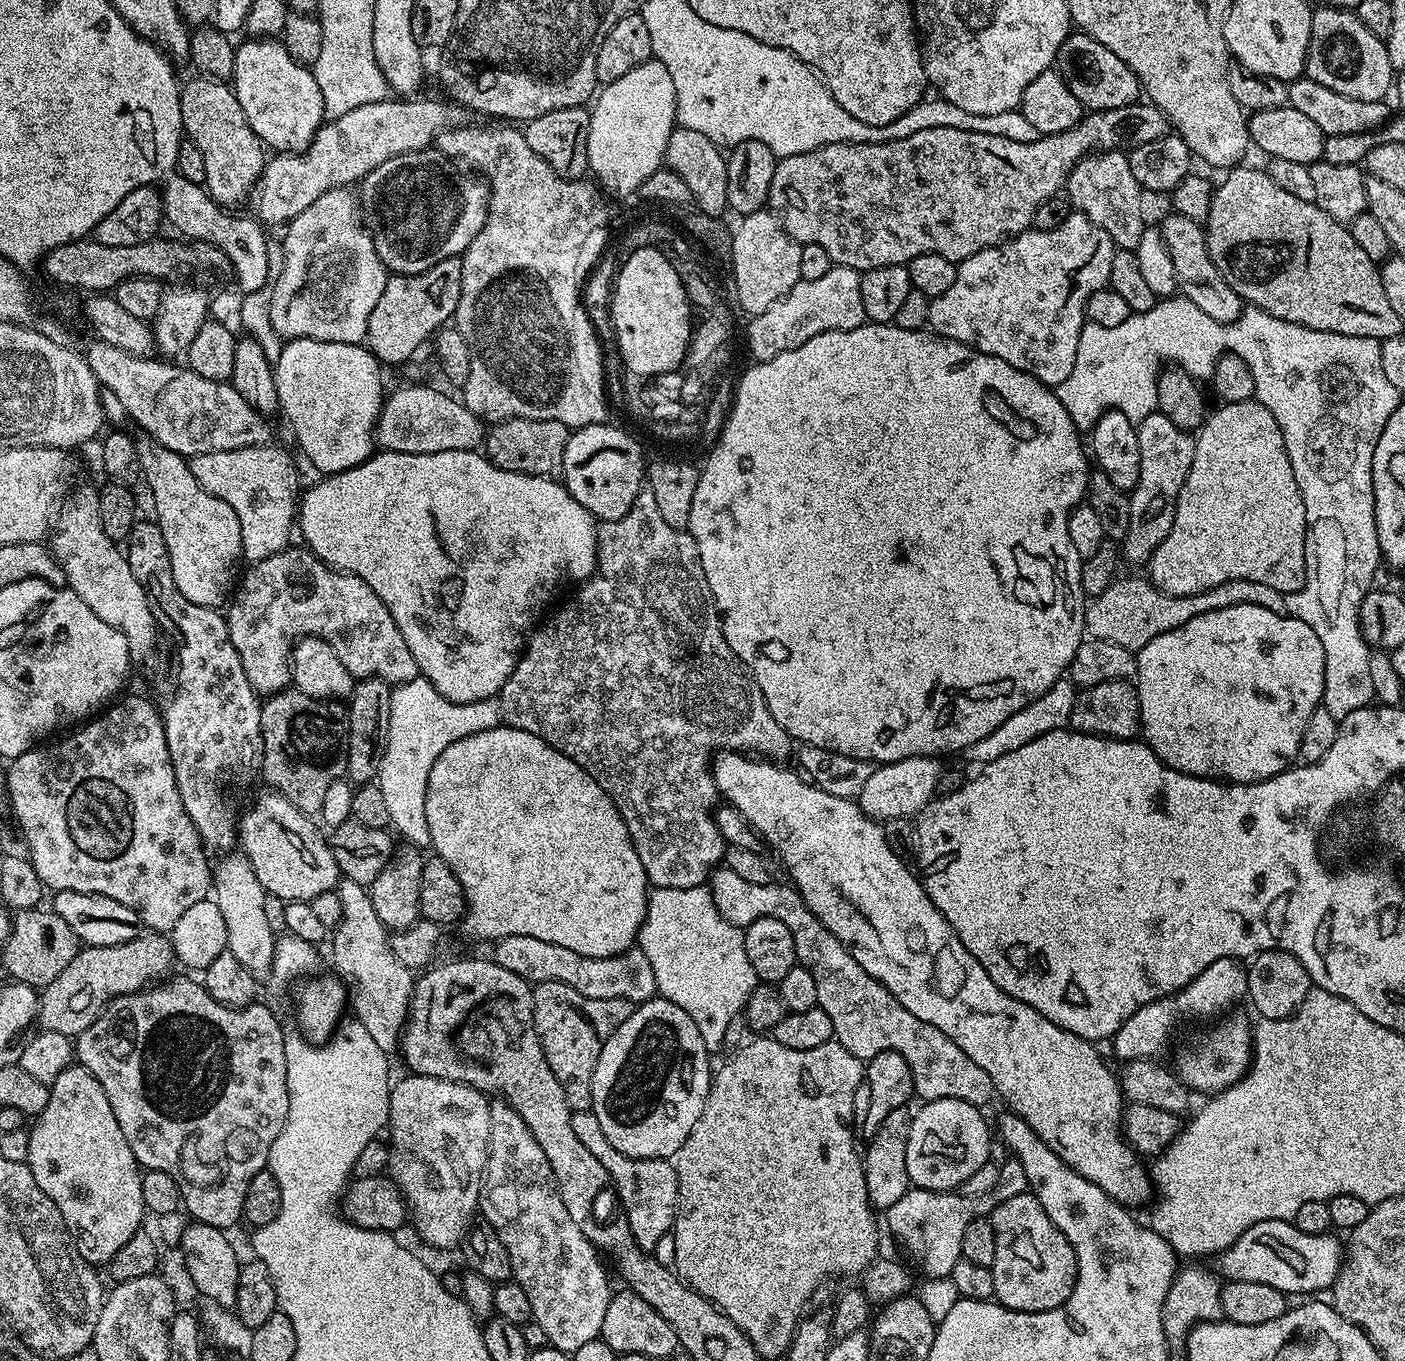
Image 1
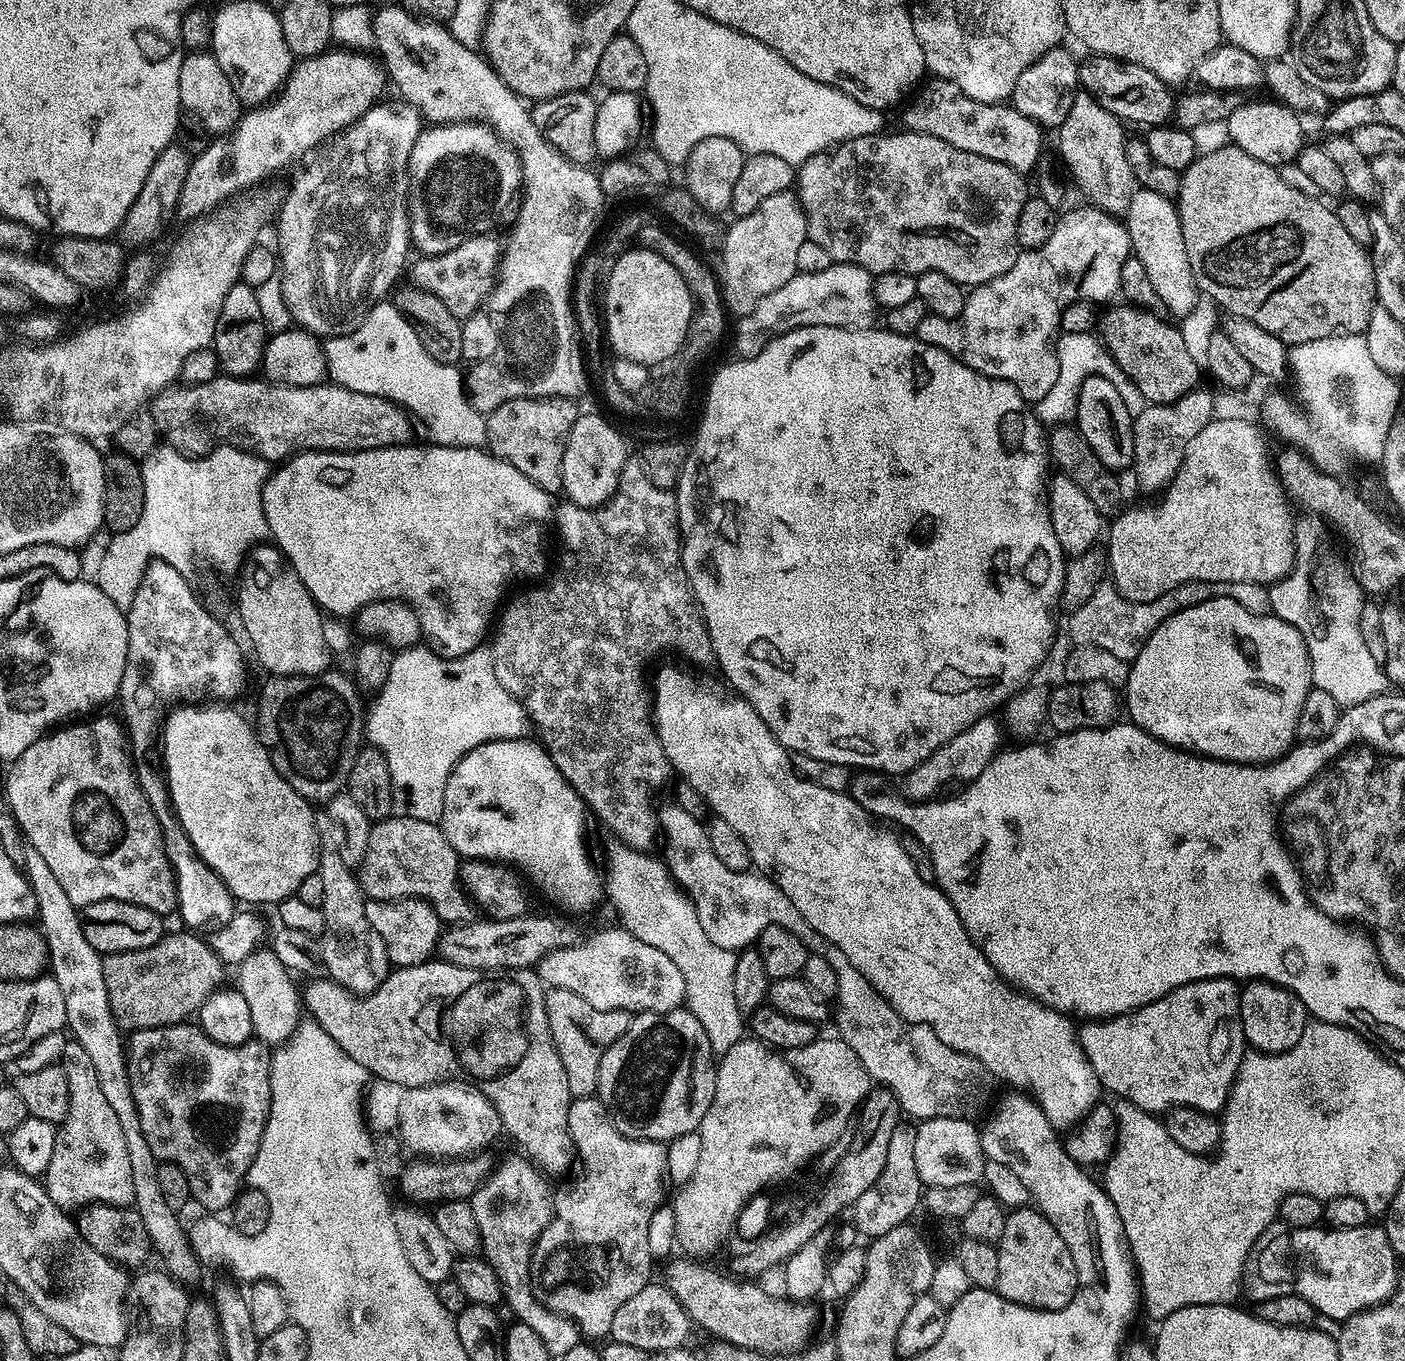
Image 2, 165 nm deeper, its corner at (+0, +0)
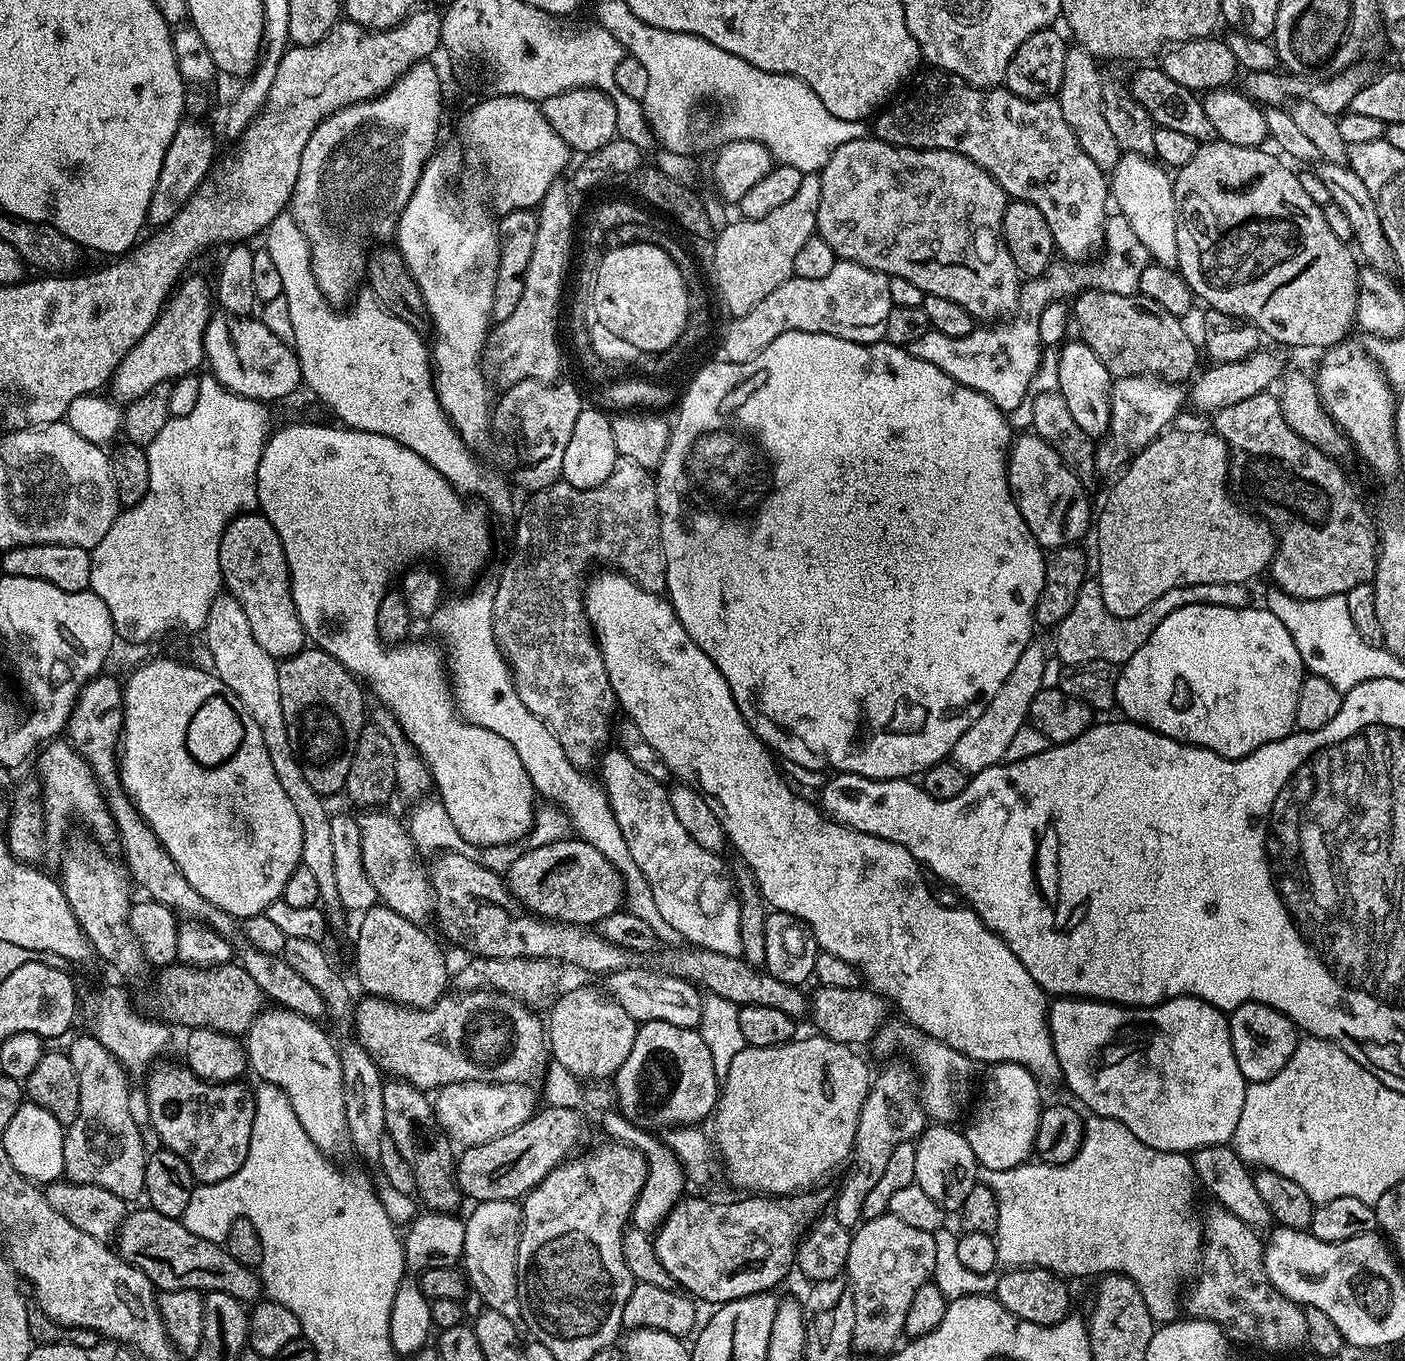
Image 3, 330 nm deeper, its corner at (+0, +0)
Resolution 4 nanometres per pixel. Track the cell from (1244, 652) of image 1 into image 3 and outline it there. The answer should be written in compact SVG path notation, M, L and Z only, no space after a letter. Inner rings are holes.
M1182 606L1182 610L1174 610L1174 614L1170 614L1170 618L1162 618L1162 622L1154 630L1154 634L1150 634L1150 638L1146 638L1142 650L1138 650L1138 654L1134 654L1134 658L1130 658L1119 669L1116 678L1116 702L1119 711L1124 711L1125 713L1121 713L1131 723L1143 724L1145 728L1168 736L1171 740L1178 740L1181 744L1194 744L1198 748L1212 748L1214 744L1212 740L1222 739L1224 736L1223 728L1225 728L1229 738L1236 740L1237 753L1247 754L1252 751L1254 745L1259 746L1268 744L1271 740L1281 740L1282 737L1293 731L1296 723L1298 690L1305 675L1306 669L1298 654L1298 646L1294 646L1294 638L1290 638L1286 626L1282 626L1282 622L1278 622L1278 618L1274 618L1274 614L1270 614L1267 607Z

